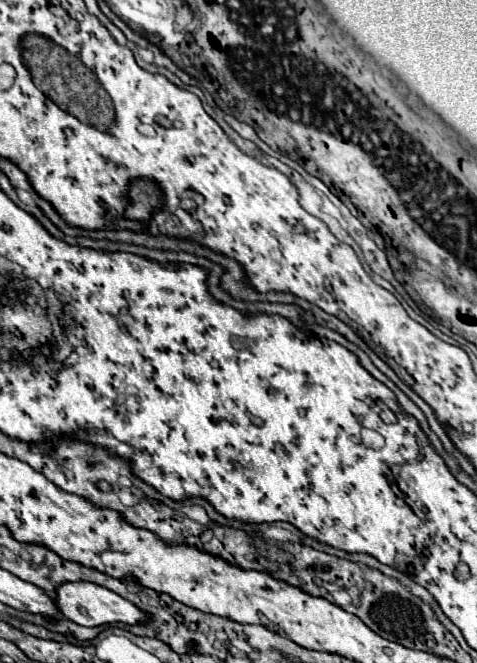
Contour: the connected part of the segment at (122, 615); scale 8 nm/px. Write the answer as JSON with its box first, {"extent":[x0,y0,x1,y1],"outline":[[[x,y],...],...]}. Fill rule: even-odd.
{"extent":[55,582,149,626],"outline":[[[79,582],[79,584],[61,584],[55,592],[55,604],[63,608],[63,616],[75,624],[81,626],[103,626],[103,624],[147,624],[149,614],[137,608],[133,602],[121,598],[117,592],[111,592],[103,586],[91,584],[91,582]]]}

